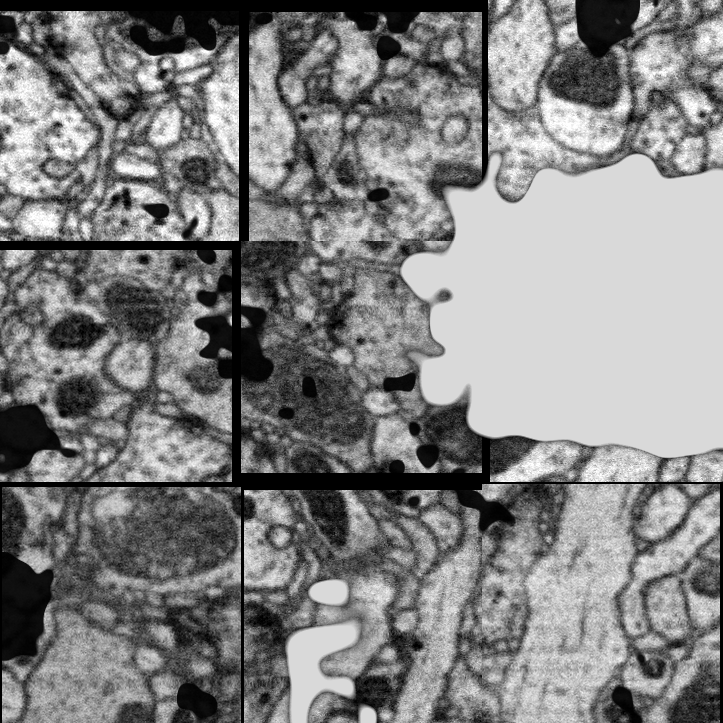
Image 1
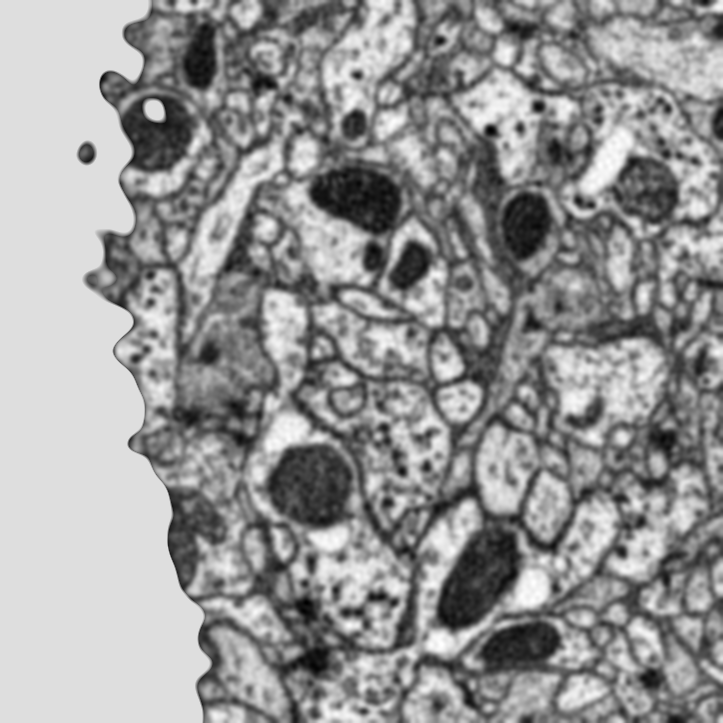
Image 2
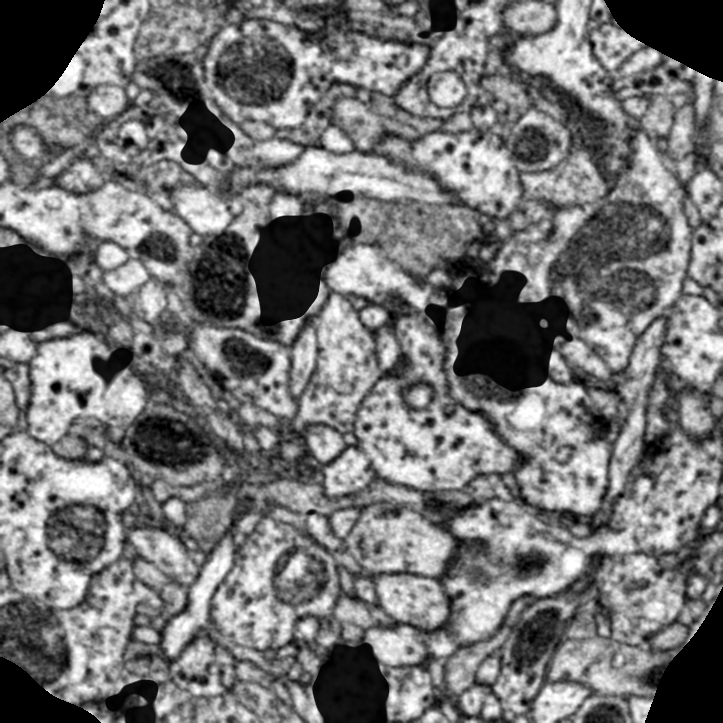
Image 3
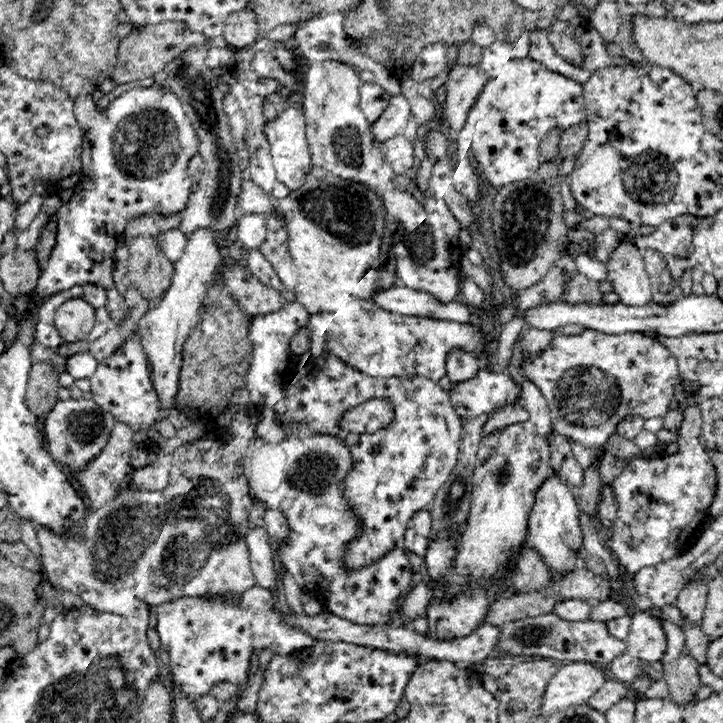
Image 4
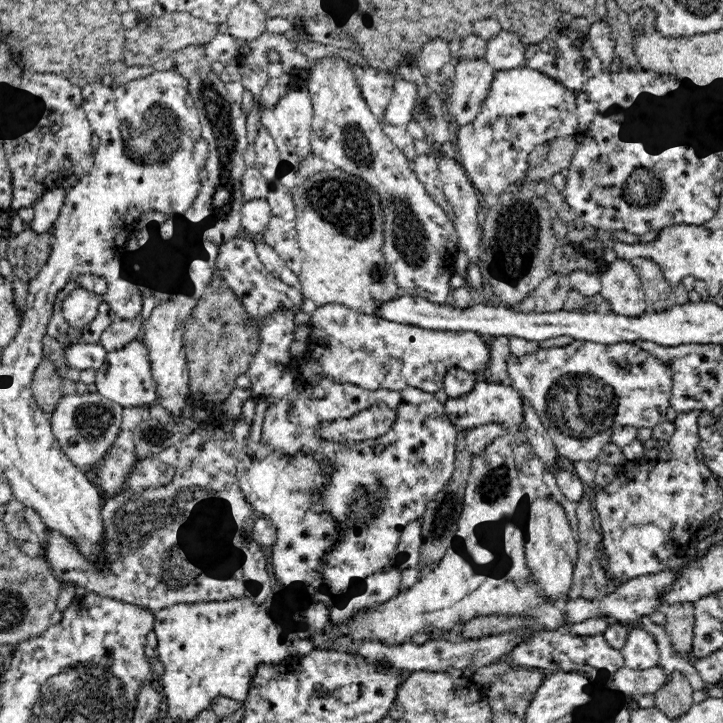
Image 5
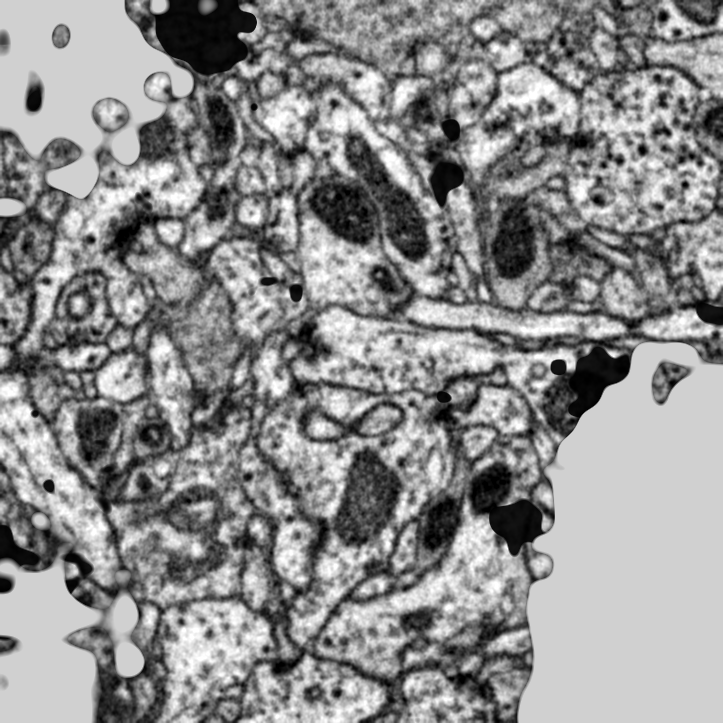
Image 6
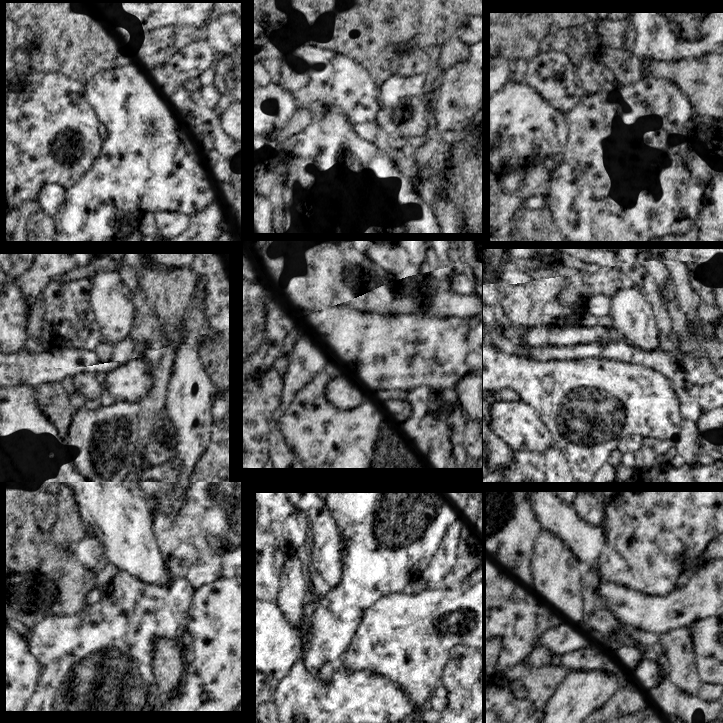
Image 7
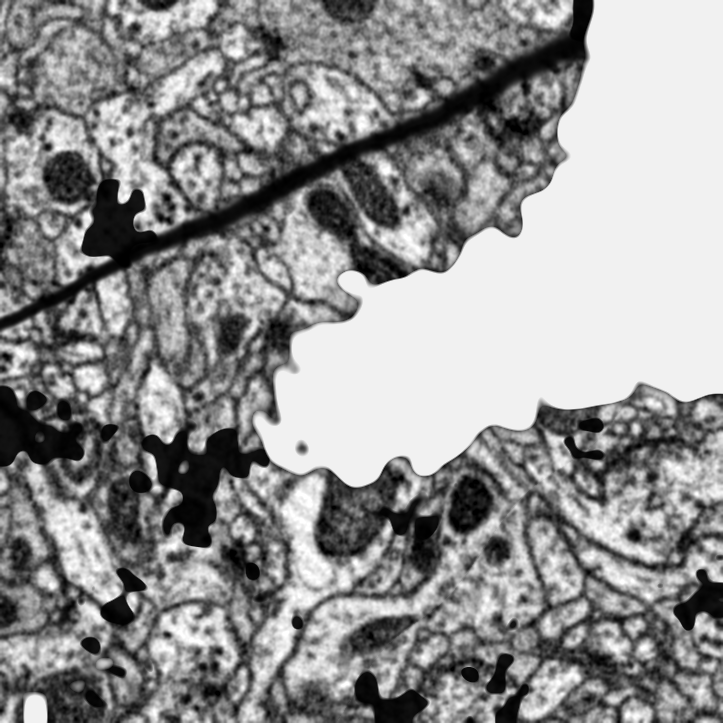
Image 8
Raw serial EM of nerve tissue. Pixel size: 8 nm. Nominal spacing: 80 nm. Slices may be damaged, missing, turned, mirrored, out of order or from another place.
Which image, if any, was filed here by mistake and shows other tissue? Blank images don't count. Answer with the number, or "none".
1

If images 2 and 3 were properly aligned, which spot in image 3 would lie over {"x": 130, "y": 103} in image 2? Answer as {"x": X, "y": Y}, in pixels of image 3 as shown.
{"x": 239, "y": 36}

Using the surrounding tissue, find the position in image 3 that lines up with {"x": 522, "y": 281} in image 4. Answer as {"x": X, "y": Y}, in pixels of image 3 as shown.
{"x": 227, "y": 466}

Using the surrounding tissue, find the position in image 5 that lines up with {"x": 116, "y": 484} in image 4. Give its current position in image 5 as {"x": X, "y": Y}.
{"x": 122, "y": 474}

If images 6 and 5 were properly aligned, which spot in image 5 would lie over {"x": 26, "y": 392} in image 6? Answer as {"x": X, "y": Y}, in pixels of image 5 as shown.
{"x": 26, "y": 392}

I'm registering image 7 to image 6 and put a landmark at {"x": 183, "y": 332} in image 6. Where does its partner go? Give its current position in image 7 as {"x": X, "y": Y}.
{"x": 169, "y": 334}

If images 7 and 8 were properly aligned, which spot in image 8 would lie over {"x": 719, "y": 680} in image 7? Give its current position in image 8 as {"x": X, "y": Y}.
{"x": 719, "y": 651}

